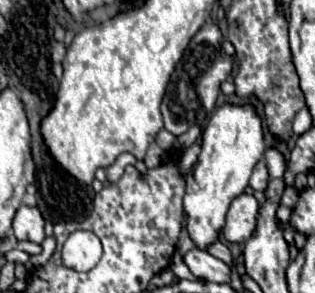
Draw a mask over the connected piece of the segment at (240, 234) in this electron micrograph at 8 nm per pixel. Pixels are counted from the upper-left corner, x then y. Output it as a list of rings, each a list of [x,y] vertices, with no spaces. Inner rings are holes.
[[[240,194],[226,214],[222,234],[228,242],[246,242],[256,228],[258,200],[252,194]]]

